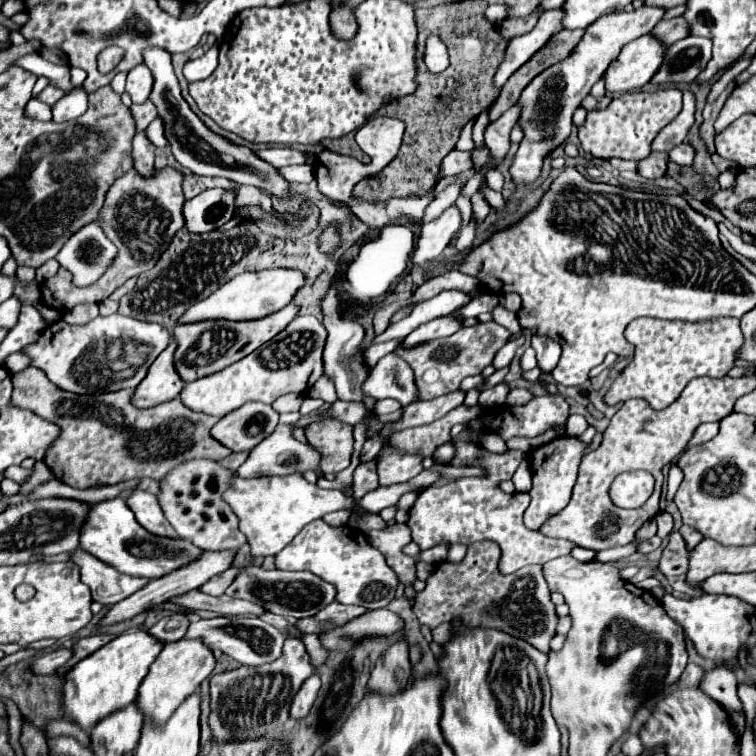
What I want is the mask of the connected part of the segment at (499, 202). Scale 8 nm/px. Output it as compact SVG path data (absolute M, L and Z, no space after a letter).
M486 181L482 183L480 191L482 191L482 195L486 197L486 201L488 201L492 207L498 207L498 209L502 209L502 207L504 207L504 199L502 199L502 193L500 193L500 191L494 191L494 189L490 189Z

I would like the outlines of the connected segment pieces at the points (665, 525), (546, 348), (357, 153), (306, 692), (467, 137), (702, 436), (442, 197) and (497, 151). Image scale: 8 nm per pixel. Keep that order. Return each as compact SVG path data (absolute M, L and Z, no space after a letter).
M660 511L658 515L656 515L656 521L658 521L658 531L656 531L656 535L660 537L660 539L664 539L670 531L672 531L672 515L668 513L668 511Z
M534 335L532 337L532 347L536 351L536 359L538 359L538 367L542 373L552 373L558 359L560 359L560 345L552 343L552 339L544 339Z
M348 133L348 135L340 137L340 139L324 139L322 145L324 145L326 149L336 151L336 153L356 157L360 163L370 163L370 157L366 157L366 153L356 145L356 141L354 141L354 133Z
M314 673L310 679L304 681L304 685L300 687L300 691L294 695L292 705L290 705L290 717L294 719L304 719L310 711L310 707L316 701L316 693L320 689L320 677Z
M475 119L469 121L460 133L458 142L455 148L461 151L472 151L474 148L474 143L472 139L472 127L474 126Z
M702 423L702 425L696 429L694 437L690 439L688 447L692 447L692 445L700 445L700 443L706 443L708 439L712 439L712 437L718 433L718 429L720 429L718 423Z
M452 181L446 189L438 191L436 197L434 197L434 201L426 207L426 213L424 213L422 223L428 223L428 219L436 219L436 215L440 215L444 209L448 209L458 199L462 187L464 187L462 181Z
M514 105L498 121L494 121L494 123L490 123L486 127L486 133L484 135L486 135L486 147L490 151L490 159L484 165L484 169L498 167L504 161L506 151L510 149L510 131L512 131L512 127L516 125L516 121L520 117L518 111L520 111L520 107Z

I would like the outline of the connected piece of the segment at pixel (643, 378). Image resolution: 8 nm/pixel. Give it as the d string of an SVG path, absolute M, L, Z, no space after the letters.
M641 317L628 325L624 335L634 345L634 357L612 381L604 395L604 403L616 405L628 399L644 399L654 411L672 405L694 377L726 377L744 343L740 319L734 317L718 317L698 323Z

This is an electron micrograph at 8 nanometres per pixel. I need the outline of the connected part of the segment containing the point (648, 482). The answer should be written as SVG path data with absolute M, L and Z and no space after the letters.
M648 471L620 473L610 485L610 499L616 507L636 509L648 501L654 491L654 477Z

